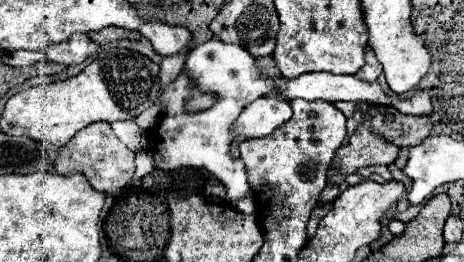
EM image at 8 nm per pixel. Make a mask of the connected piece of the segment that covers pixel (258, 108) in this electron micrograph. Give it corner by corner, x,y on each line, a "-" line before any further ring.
261,96
247,106
231,128
231,138
261,138
291,118
291,106
277,96

